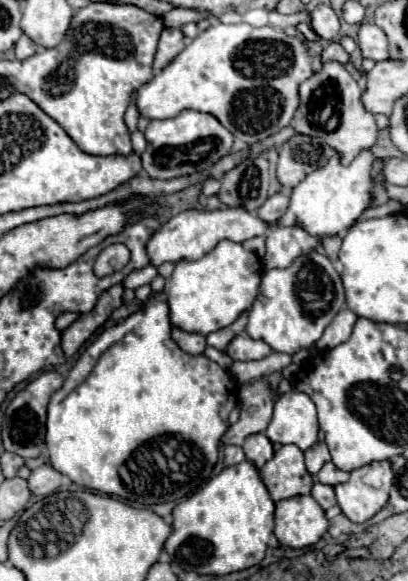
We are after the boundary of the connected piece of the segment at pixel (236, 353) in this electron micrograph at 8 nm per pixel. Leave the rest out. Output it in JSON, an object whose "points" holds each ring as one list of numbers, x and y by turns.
{"points":[[247,334,235,336,225,350,233,360,261,360,271,354,271,348,261,340,251,340]]}

